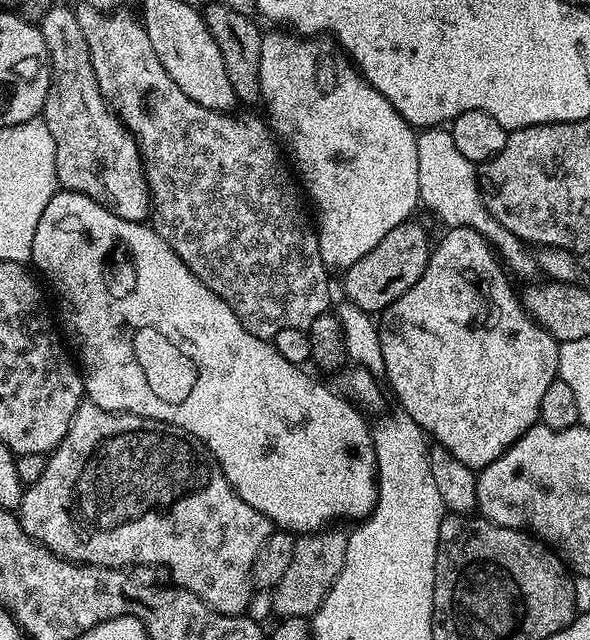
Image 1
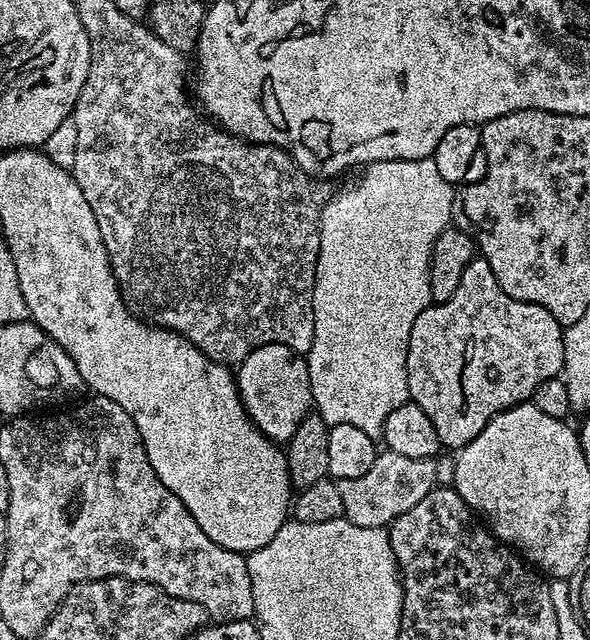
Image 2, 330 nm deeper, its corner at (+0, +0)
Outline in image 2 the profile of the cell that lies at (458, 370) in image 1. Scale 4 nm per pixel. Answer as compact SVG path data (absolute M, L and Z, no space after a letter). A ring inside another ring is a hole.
M474 258L468 263L466 270L462 270L462 282L458 282L458 290L454 290L454 298L441 304L429 304L426 310L422 310L422 314L418 314L418 318L414 318L414 330L410 330L410 342L406 354L408 394L411 403L422 406L426 418L430 418L430 422L434 422L434 430L438 430L438 438L445 449L465 448L499 412L513 408L516 404L531 401L534 390L538 390L538 386L542 386L542 382L557 379L563 370L564 328L562 325L554 318L554 314L550 314L550 310L537 304L510 298L510 294L506 294L506 290L502 290L502 286L498 286L498 278L494 278L494 270L490 270L490 262L486 262L482 258Z

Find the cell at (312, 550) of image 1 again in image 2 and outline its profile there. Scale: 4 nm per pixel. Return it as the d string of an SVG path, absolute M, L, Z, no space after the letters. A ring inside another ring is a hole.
M381 451L374 466L370 466L370 470L362 474L362 478L336 480L338 494L342 494L343 519L349 520L354 526L387 529L393 520L406 514L406 510L422 502L422 498L426 498L426 494L437 487L437 467L435 459L406 458L402 454Z

